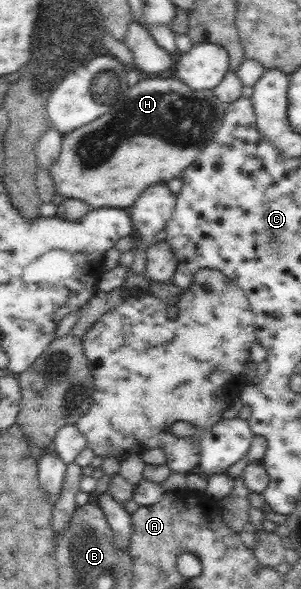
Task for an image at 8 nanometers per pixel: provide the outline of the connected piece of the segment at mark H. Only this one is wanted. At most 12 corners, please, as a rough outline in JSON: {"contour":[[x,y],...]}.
{"contour":[[142,78],[63,136],[57,194],[128,209],[180,178],[228,104]]}

